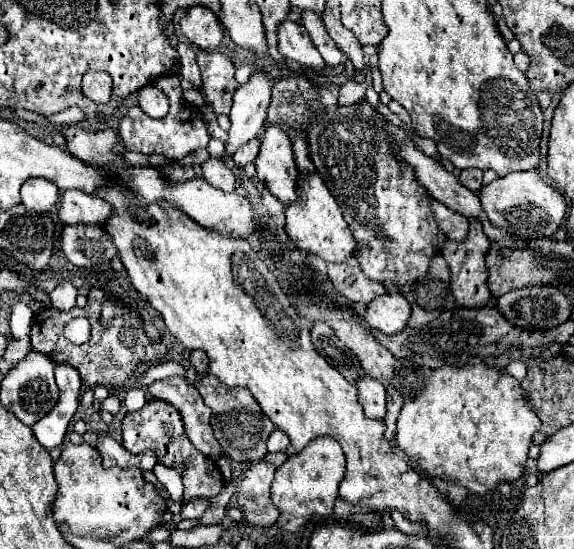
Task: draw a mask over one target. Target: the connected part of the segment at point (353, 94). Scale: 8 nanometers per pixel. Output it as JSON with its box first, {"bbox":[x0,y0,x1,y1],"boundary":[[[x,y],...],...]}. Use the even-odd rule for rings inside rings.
{"bbox":[339,56,372,106],"boundary":[[[366,56],[365,65],[368,67],[368,79],[366,79],[363,83],[360,84],[353,84],[357,83],[354,80],[349,80],[342,86],[340,86],[339,91],[347,91],[347,99],[340,99],[342,105],[345,104],[347,101],[347,106],[358,103],[362,98],[365,97],[366,89],[372,85],[372,78],[371,78],[371,67],[368,63],[368,58]]]}

